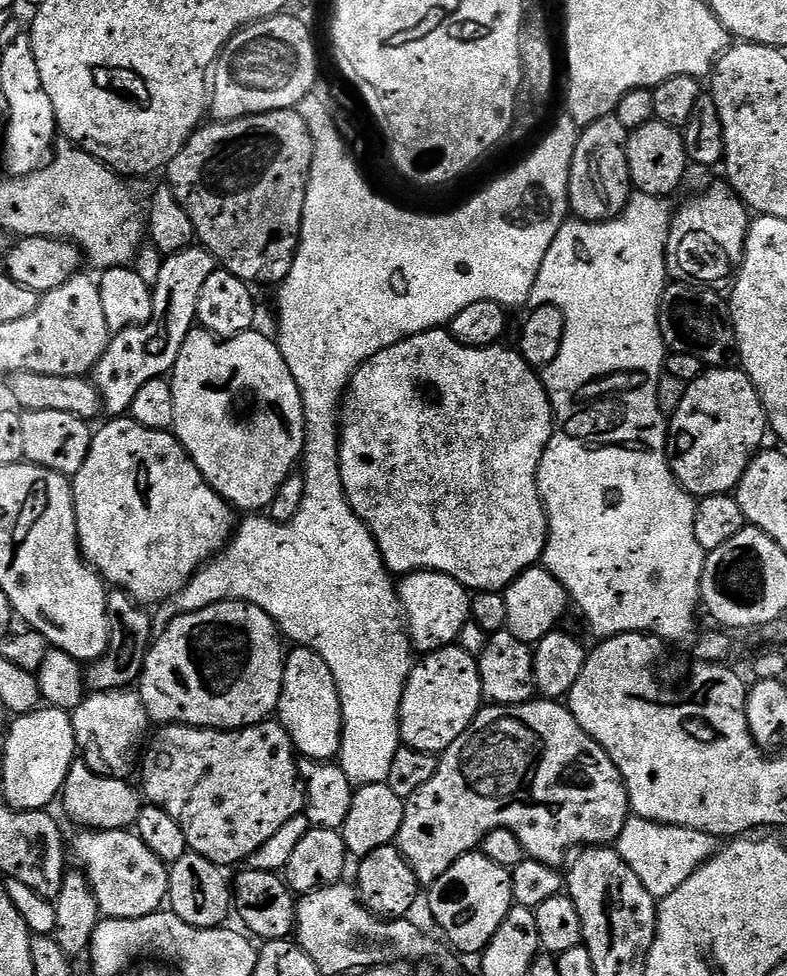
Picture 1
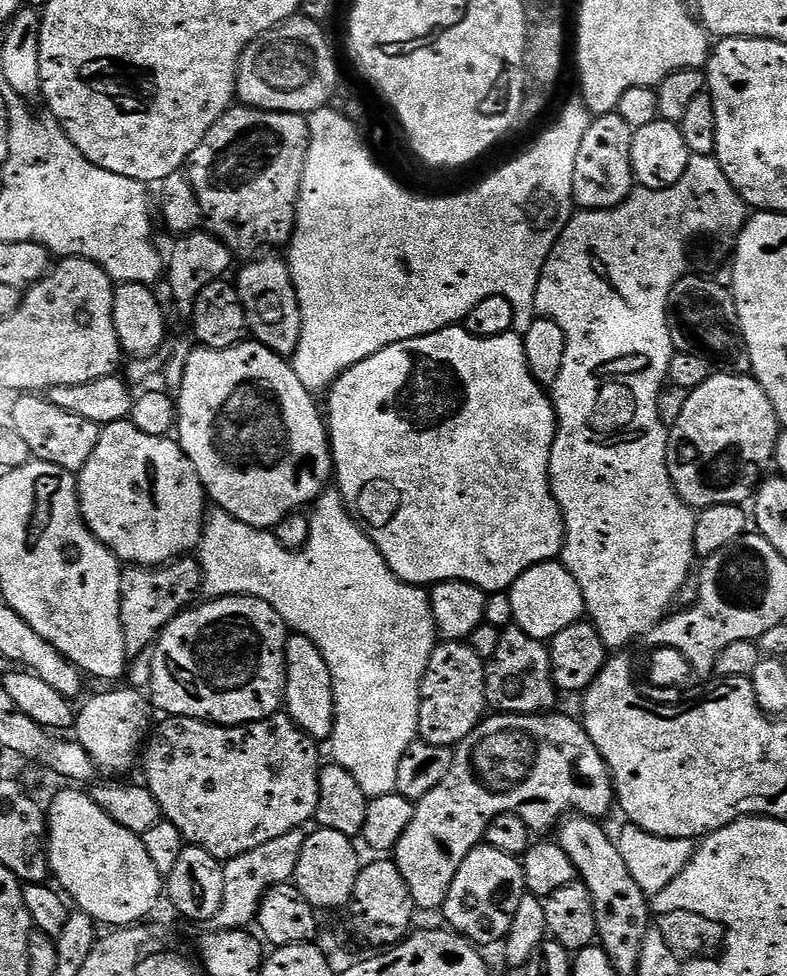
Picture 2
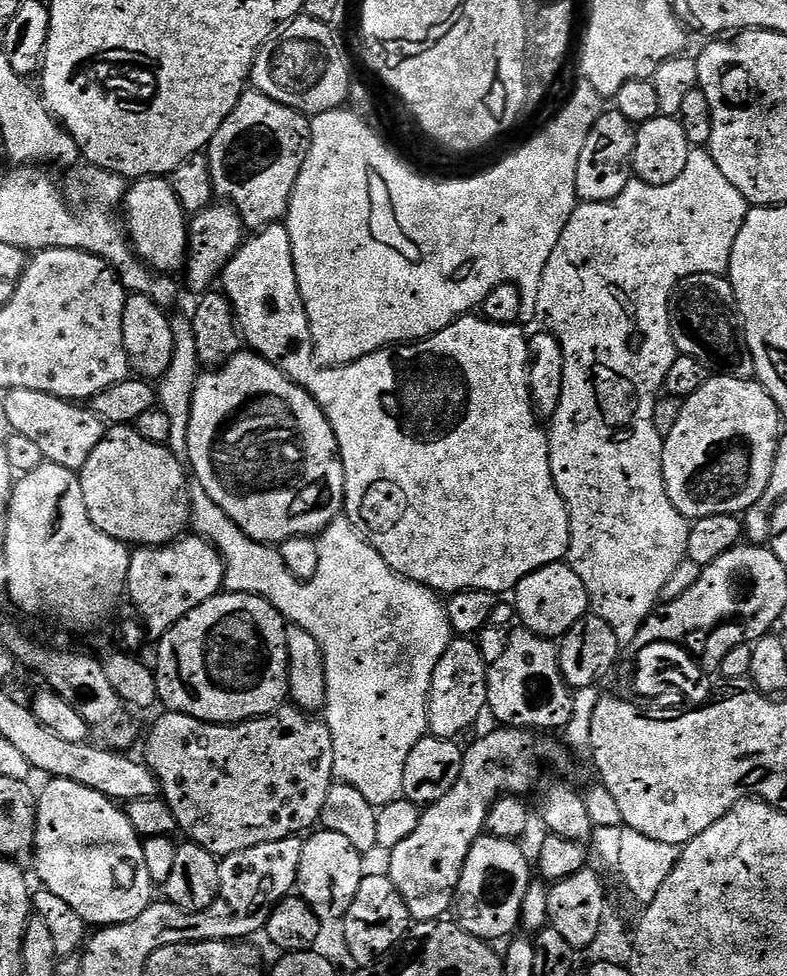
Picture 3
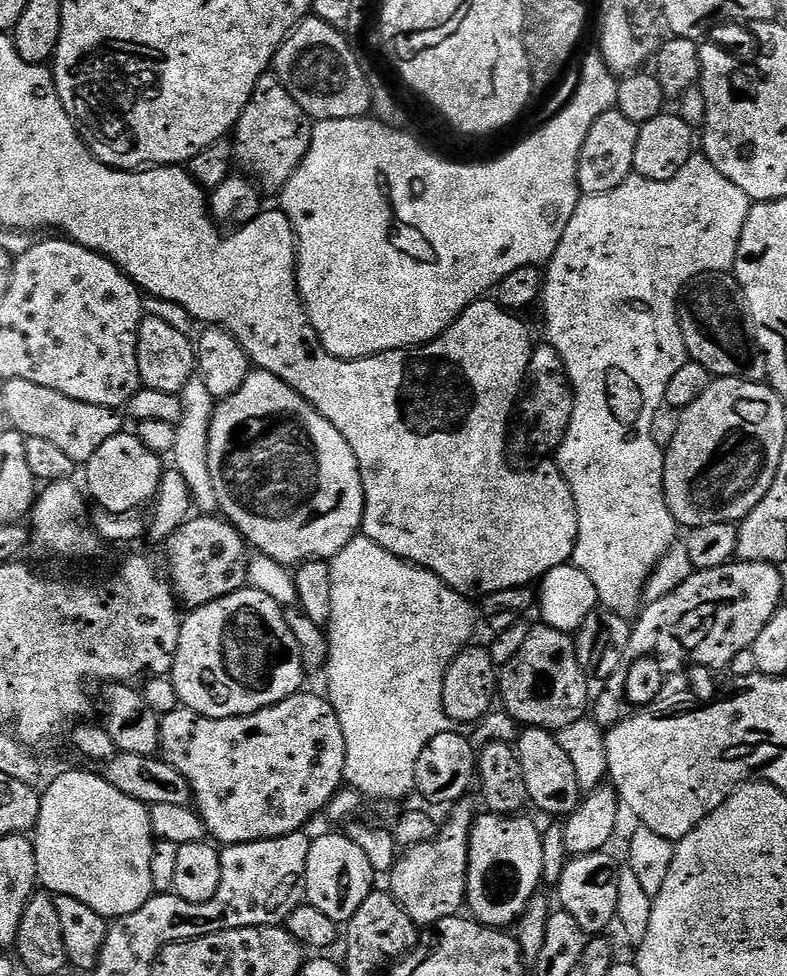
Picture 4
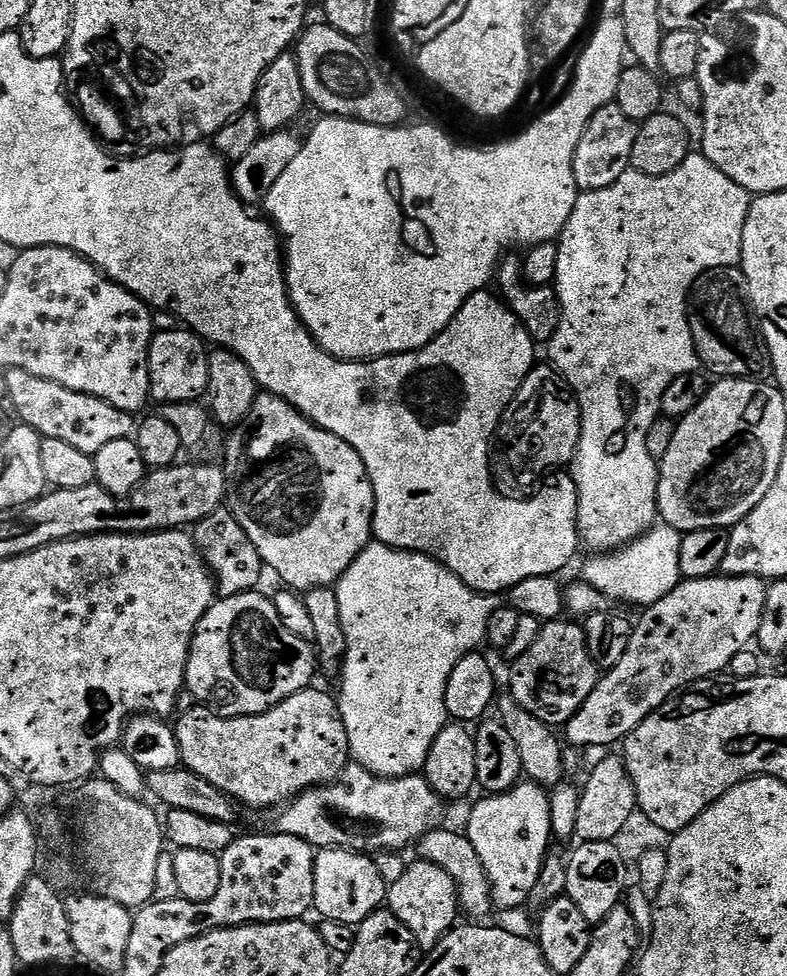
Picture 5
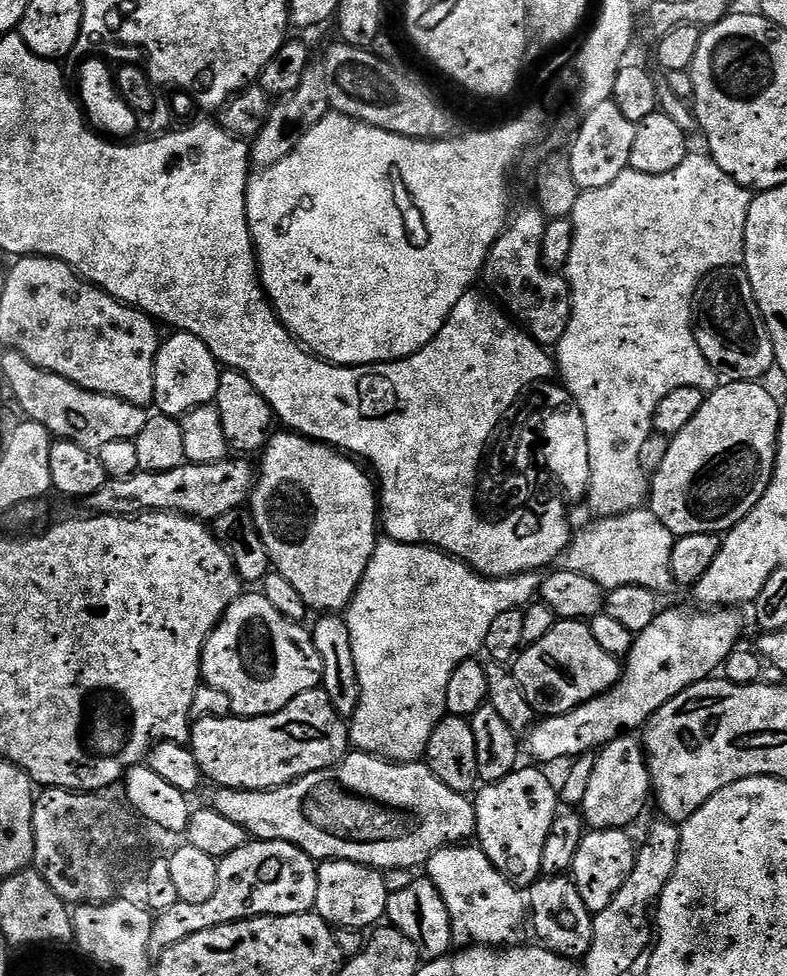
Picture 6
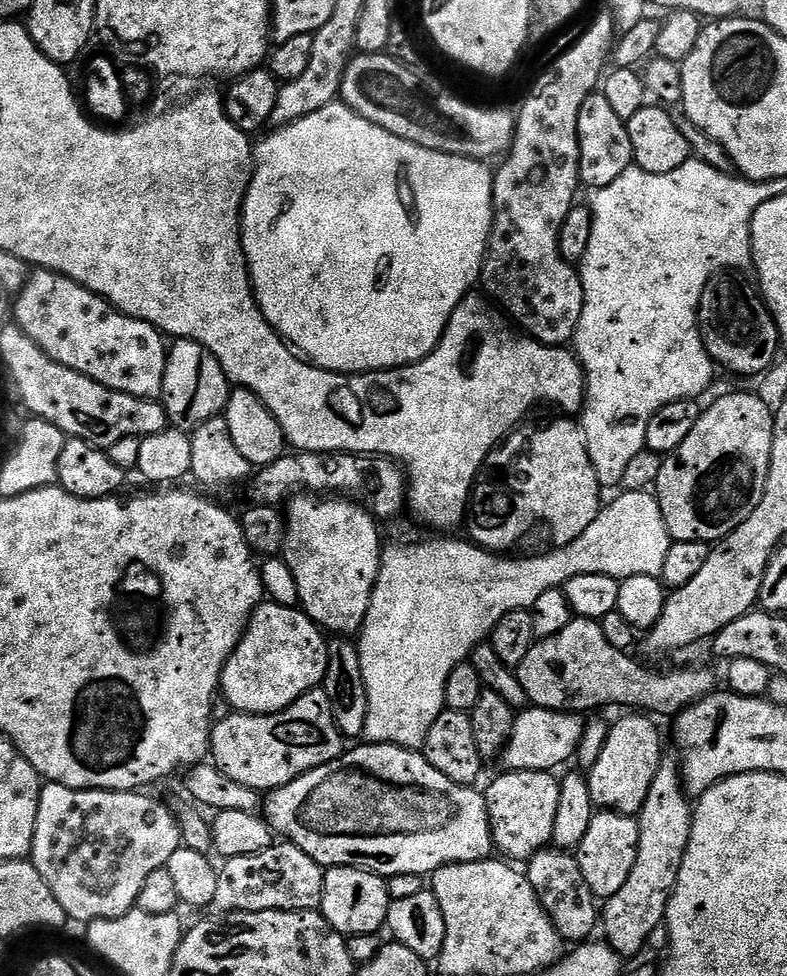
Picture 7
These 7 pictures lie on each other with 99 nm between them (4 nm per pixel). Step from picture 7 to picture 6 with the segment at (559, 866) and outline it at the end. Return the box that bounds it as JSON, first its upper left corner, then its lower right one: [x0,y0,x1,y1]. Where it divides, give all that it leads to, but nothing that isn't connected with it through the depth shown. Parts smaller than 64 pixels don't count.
[528,875,593,959]

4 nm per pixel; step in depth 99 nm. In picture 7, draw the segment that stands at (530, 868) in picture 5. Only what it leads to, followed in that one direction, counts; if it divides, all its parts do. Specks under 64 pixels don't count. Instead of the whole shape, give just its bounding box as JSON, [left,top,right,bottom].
[483,771,560,862]

